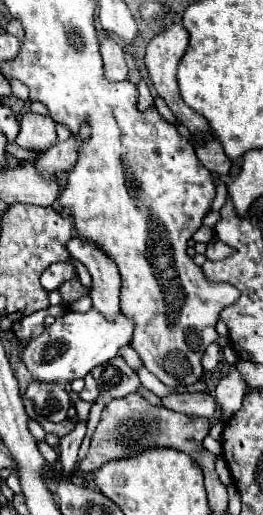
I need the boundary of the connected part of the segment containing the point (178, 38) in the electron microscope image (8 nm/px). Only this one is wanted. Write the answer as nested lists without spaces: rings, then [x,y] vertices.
[[[171,24],[167,26],[161,34],[153,36],[151,42],[147,44],[147,52],[145,52],[145,66],[147,66],[147,72],[149,72],[149,78],[157,90],[157,94],[167,102],[167,106],[171,108],[171,112],[177,116],[177,120],[191,132],[191,134],[197,134],[197,132],[209,132],[209,124],[207,120],[197,114],[195,110],[191,110],[181,94],[179,94],[179,88],[177,88],[177,66],[179,66],[179,60],[183,58],[185,50],[187,50],[187,44],[189,44],[189,34],[183,30],[181,24]]]

